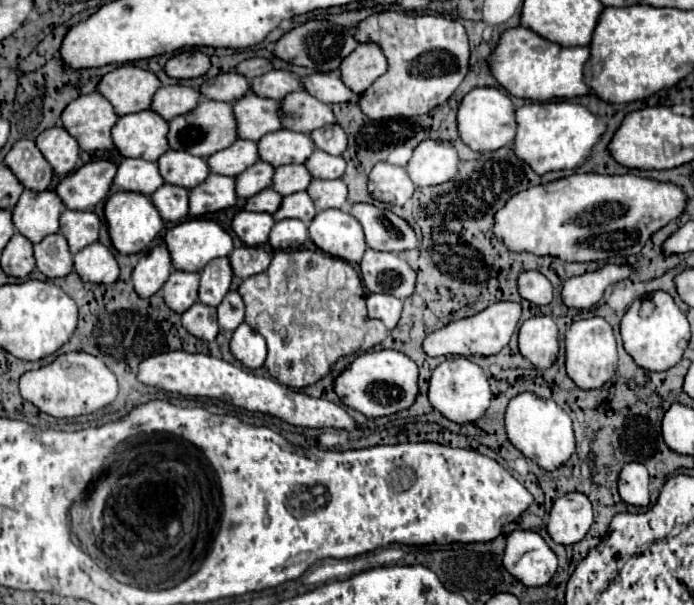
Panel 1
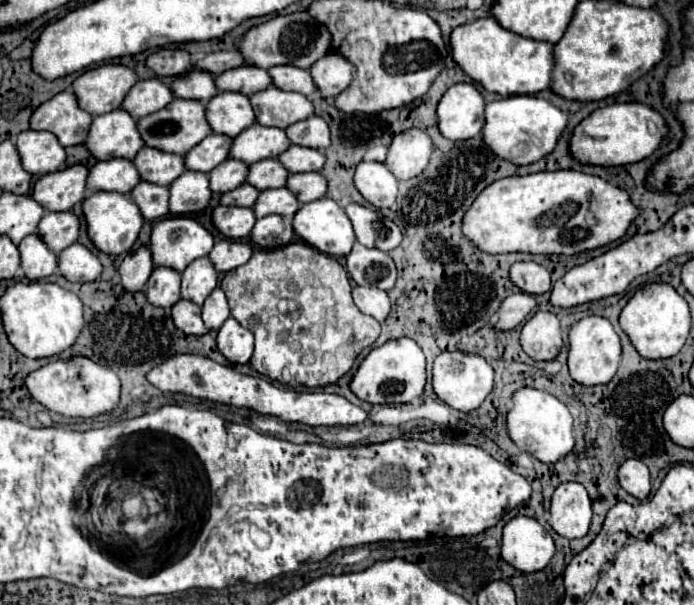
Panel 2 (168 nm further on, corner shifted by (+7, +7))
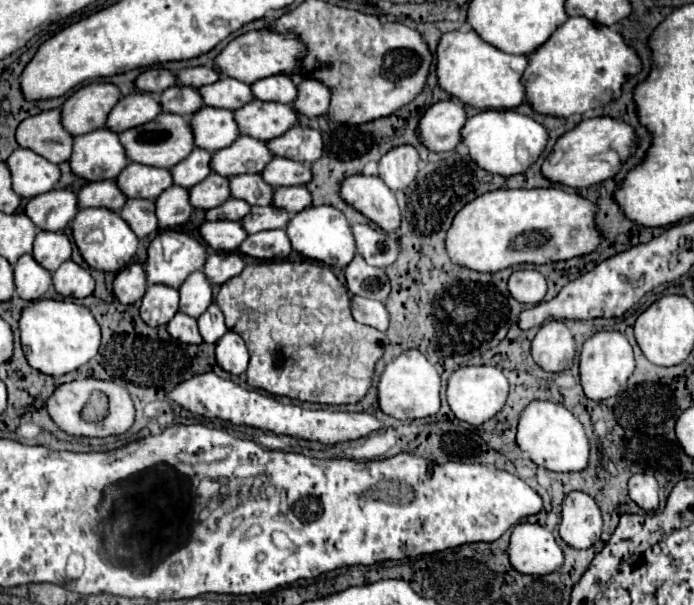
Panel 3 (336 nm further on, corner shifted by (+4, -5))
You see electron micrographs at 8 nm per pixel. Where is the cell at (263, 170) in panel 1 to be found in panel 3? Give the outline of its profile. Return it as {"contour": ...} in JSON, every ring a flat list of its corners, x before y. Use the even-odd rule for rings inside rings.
{"contour":[[212,172,208,180,196,184,196,188,190,188,190,192,192,192,192,204,196,204,196,208,202,208,202,210,216,208,232,196,228,178,216,172]]}

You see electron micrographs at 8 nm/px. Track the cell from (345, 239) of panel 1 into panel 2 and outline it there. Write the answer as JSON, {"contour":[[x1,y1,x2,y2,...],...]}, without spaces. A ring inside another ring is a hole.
{"contour":[[331,198,303,204,293,216,293,230,307,244,329,256,347,256,355,244,351,220]]}

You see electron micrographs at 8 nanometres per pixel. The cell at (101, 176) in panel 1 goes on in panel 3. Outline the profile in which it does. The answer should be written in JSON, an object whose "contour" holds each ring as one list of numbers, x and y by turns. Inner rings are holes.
{"contour":[[54,188,50,192,30,198,26,204,26,216,40,230,64,230,78,214,78,198,68,188]]}

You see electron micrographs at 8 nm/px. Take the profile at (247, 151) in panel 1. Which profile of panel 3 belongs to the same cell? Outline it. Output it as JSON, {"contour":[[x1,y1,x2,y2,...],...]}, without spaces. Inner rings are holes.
{"contour":[[196,148,196,152,192,152,192,156,188,156,188,160,182,160,170,172,172,172,172,176,176,176,178,186,192,188,192,186,200,184,208,174,212,174,210,160,212,160,212,152,208,152,204,148]]}

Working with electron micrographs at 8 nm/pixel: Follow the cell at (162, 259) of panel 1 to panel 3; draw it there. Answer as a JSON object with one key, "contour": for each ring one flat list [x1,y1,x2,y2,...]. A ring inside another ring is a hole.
{"contour":[[134,262,128,264,124,270,118,272,118,276,114,278,114,296,122,302,122,304,136,304,142,300,144,292,148,288,146,282,146,272,142,268,142,264]]}

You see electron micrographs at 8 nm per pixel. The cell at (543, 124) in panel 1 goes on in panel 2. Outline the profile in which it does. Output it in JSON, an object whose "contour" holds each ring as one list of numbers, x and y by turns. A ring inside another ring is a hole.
{"contour":[[509,96,485,106,485,128,481,136,489,144,491,152,517,166,533,164,545,154,553,152,563,128,567,126,567,114,537,96]]}

